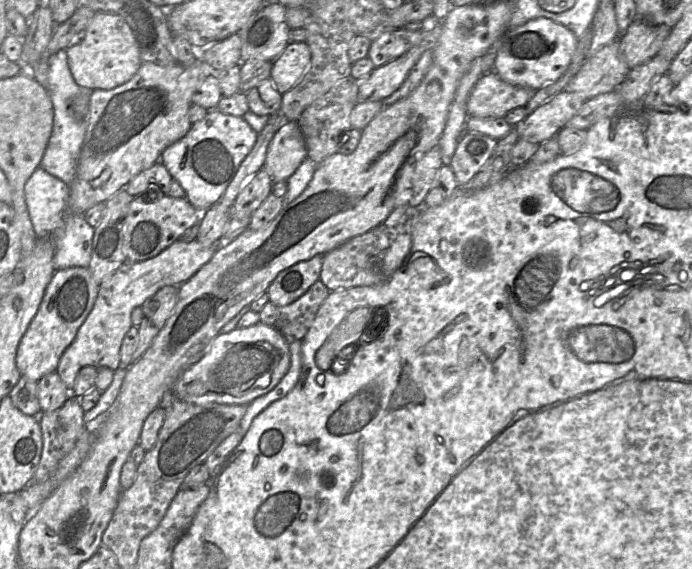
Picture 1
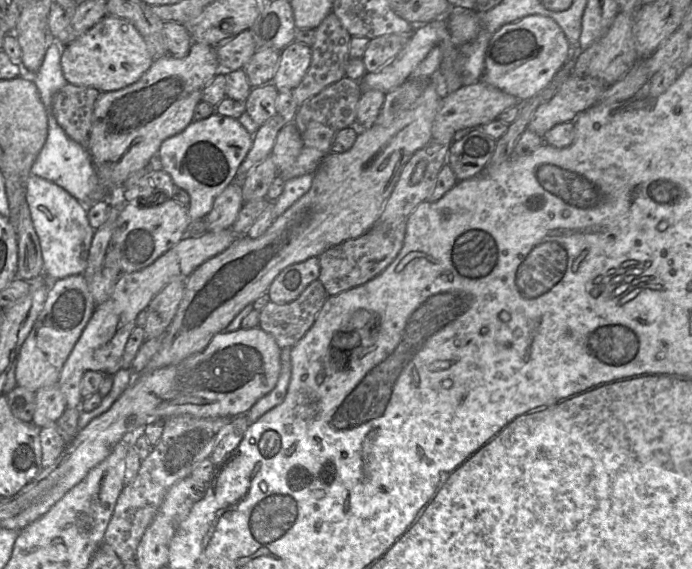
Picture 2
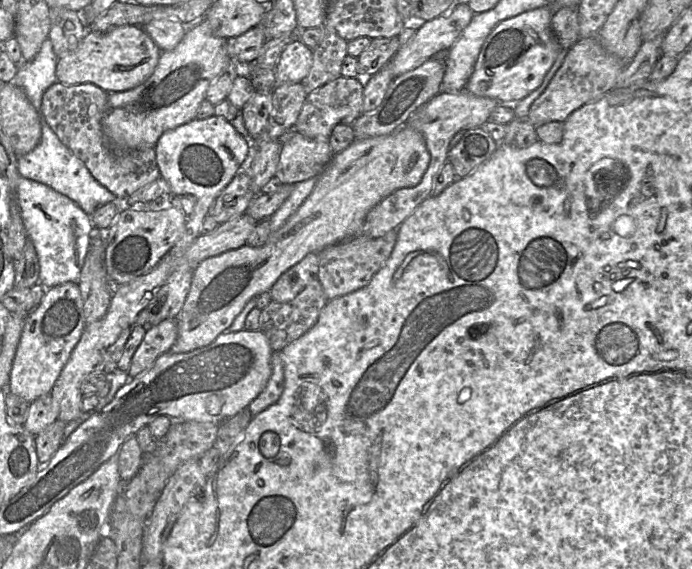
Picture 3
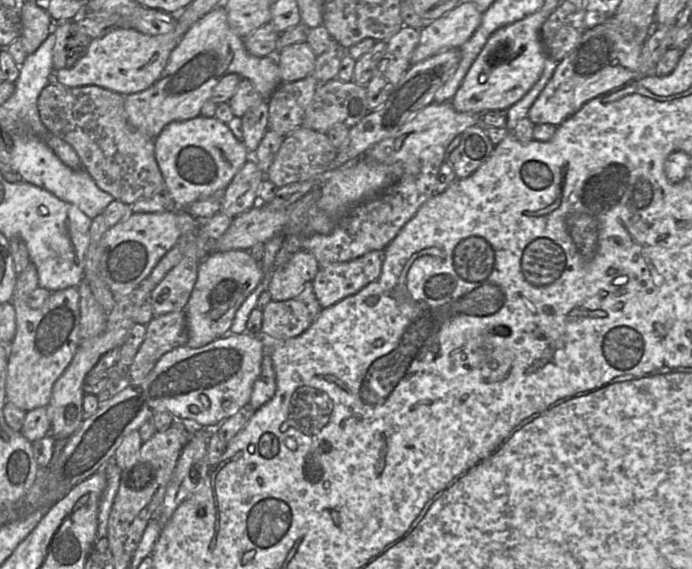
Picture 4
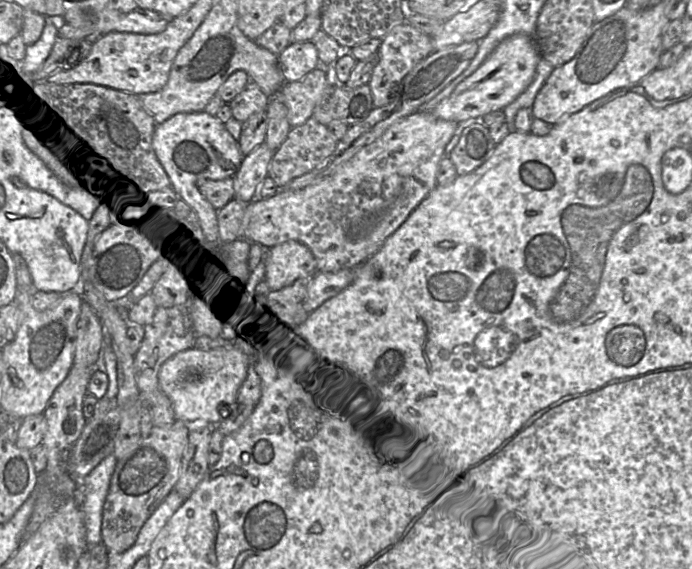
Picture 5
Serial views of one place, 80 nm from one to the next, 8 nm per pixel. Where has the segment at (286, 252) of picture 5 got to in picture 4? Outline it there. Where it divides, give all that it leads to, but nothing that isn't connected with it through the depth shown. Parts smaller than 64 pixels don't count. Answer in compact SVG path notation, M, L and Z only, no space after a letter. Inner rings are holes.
M299 250L286 264L273 269L267 290L275 301L293 299L307 282L313 281L319 269L320 265L312 253Z

